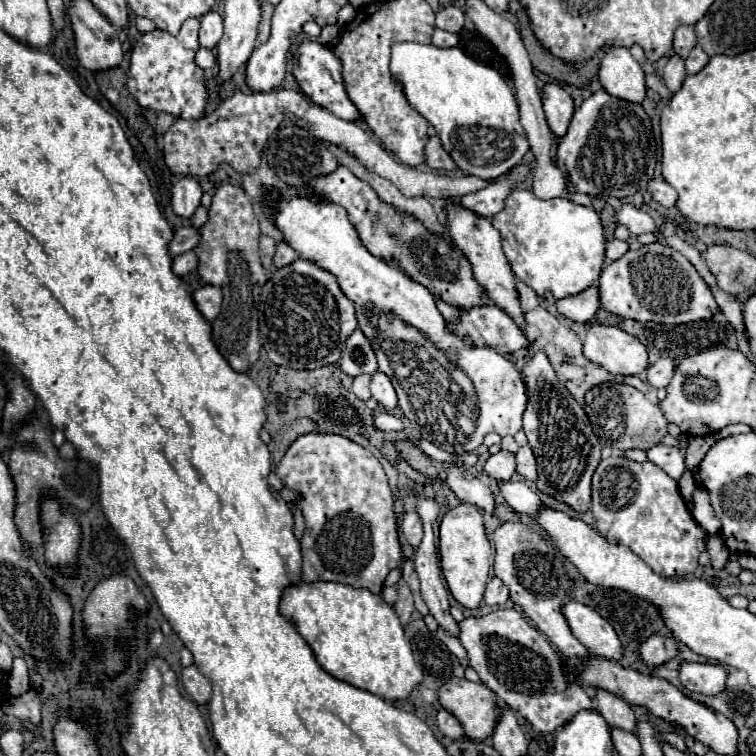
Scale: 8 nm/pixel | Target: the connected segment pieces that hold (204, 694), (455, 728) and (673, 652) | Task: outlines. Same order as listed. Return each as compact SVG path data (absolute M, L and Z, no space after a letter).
M186 667L182 671L182 685L186 689L186 693L198 703L198 705L206 705L210 701L210 695L212 695L212 687L210 687L210 681L194 667Z
M440 709L436 715L436 725L440 729L442 735L450 737L450 739L462 739L464 737L464 729L458 723L458 719L454 715L450 715L446 709Z
M652 635L642 643L640 655L650 667L658 667L658 665L672 661L678 655L678 645L670 635L666 635L666 637L664 635Z

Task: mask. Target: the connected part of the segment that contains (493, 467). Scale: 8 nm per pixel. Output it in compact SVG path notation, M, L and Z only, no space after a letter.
M498 451L484 463L484 471L496 481L508 481L516 473L516 457L510 451Z

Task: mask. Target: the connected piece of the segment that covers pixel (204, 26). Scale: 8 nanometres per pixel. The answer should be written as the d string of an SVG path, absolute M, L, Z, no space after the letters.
M208 11L206 15L202 15L202 19L200 19L200 47L214 49L222 37L222 31L224 31L224 25L222 25L220 13Z

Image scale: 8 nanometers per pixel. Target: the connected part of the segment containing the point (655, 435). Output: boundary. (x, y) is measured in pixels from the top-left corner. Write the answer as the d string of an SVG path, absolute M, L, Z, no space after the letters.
M600 383L586 393L584 411L602 447L612 449L650 449L666 435L666 419L658 405L652 405L644 393L624 383Z

